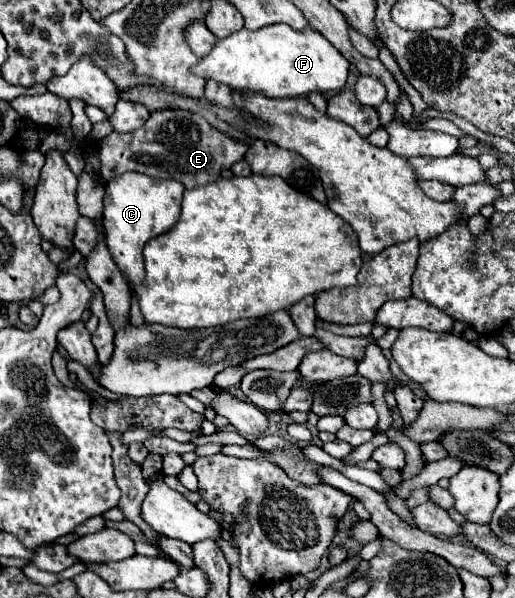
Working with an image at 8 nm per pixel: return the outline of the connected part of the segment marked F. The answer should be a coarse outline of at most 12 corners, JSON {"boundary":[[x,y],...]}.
{"boundary":[[288,24],[218,40],[196,76],[272,98],[342,90],[348,60]]}

